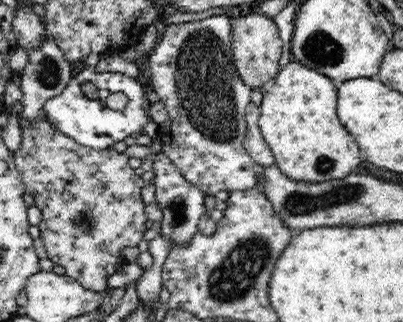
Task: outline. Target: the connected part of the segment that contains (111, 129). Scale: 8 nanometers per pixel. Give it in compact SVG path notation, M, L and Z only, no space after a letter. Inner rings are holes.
M79 64L76 67L69 85L61 95L46 101L43 116L54 127L55 131L72 137L79 145L89 149L109 149L117 141L132 141L141 133L143 127L149 123L149 115L145 112L145 103L149 102L146 88L142 80L129 77L125 73L99 73L93 67ZM84 81L93 81L98 88L98 96L94 100L87 100L81 93L80 87ZM113 93L124 93L127 97L126 107L122 111L107 106L107 96Z

